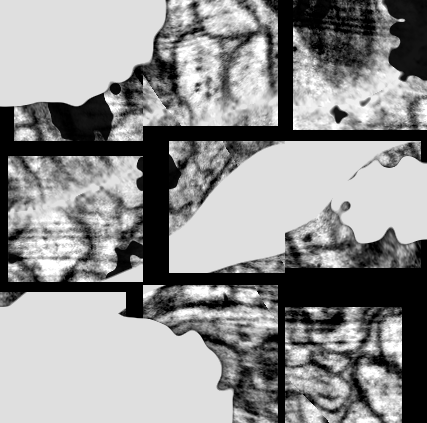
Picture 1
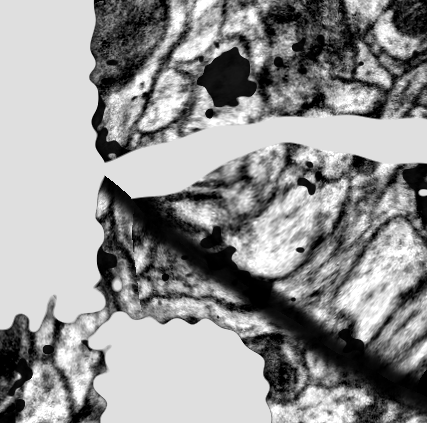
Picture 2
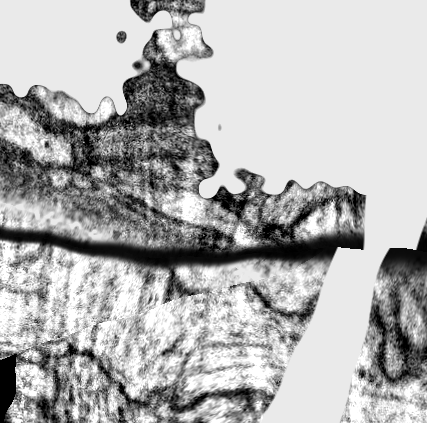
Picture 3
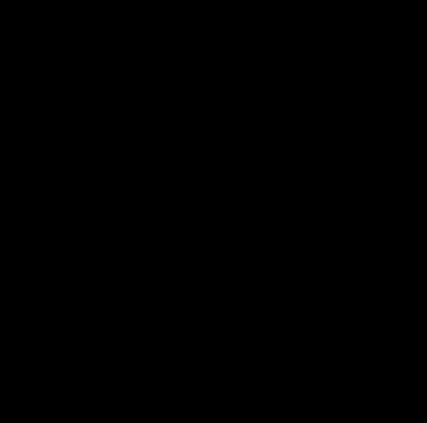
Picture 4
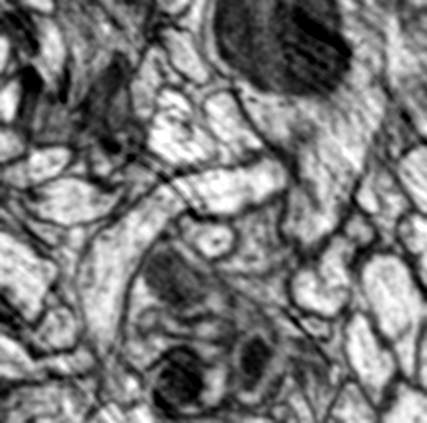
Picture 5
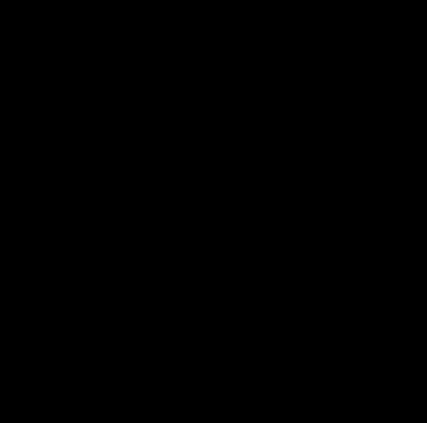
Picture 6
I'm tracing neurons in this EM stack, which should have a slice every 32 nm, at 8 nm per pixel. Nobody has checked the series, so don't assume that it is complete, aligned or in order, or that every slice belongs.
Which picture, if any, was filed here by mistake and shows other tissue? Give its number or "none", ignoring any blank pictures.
3

